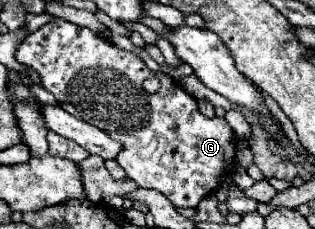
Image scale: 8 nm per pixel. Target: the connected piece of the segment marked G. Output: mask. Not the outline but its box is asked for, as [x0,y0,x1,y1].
[16,18,238,208]

